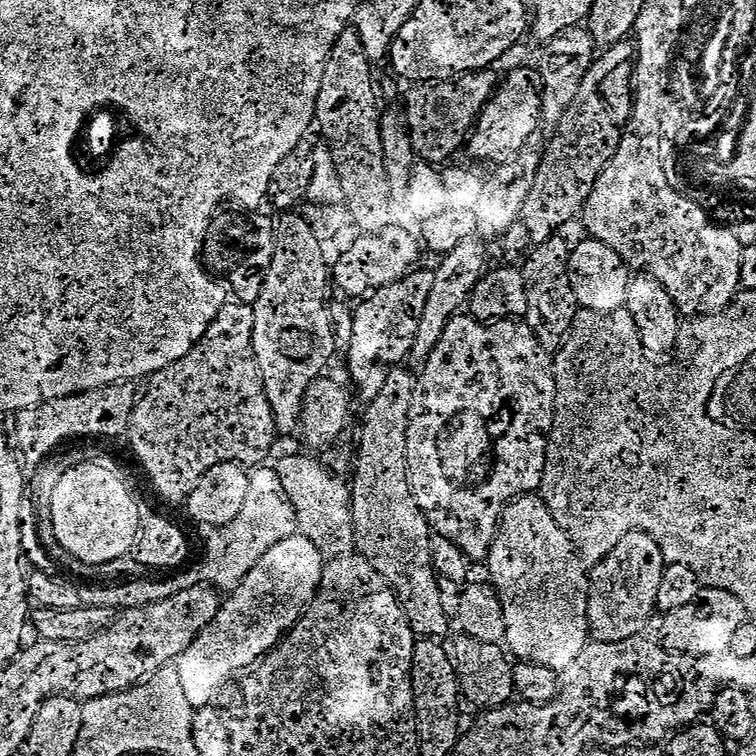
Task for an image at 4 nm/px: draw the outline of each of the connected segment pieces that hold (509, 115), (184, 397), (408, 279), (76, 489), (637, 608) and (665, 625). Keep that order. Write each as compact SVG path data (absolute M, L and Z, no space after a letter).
M535 67L516 68L497 83L496 91L480 111L466 141L466 152L476 160L489 160L489 165L505 164L513 160L523 148L533 143L532 135L541 131L540 111L546 80Z
M239 302L224 304L222 310L218 310L218 318L214 318L214 322L210 322L210 330L206 330L206 334L202 334L202 338L194 346L194 350L190 350L190 354L186 354L186 358L178 358L178 362L166 366L166 370L155 372L152 376L147 377L147 384L148 389L145 392L143 389L142 395L136 401L136 409L132 415L130 437L132 436L132 452L136 455L137 462L144 467L149 482L156 487L156 492L162 499L169 500L172 504L183 505L187 501L188 495L194 490L194 486L198 486L198 482L202 482L202 474L206 474L206 470L210 470L213 466L218 466L222 462L260 466L267 461L264 459L271 454L272 447L275 446L276 439L278 439L278 433L274 422L274 414L270 410L270 402L266 398L262 374L258 370L258 358L254 354L253 305Z
M413 270L385 288L375 289L366 302L352 316L352 338L348 348L348 372L360 391L364 402L378 398L382 386L388 381L388 372L380 364L396 366L399 360L407 361L412 354L414 334L418 334L418 322L422 322L422 309L434 290L435 271Z
M73 463L72 469L52 489L52 517L54 518L54 534L58 542L74 558L91 564L105 564L114 562L114 558L129 555L136 547L136 538L140 535L141 505L136 504L124 476L116 468L108 464L79 464Z
M642 531L626 534L626 538L622 538L618 546L614 546L614 550L610 550L610 554L591 569L588 585L588 631L591 639L595 642L622 642L641 635L652 616L657 615L658 589L665 567L664 555L654 537Z
M701 587L698 598L679 610L663 613L660 624L659 643L668 652L677 652L683 656L705 656L727 652L734 642L735 632L749 623L750 617L746 606L734 594L721 588Z

